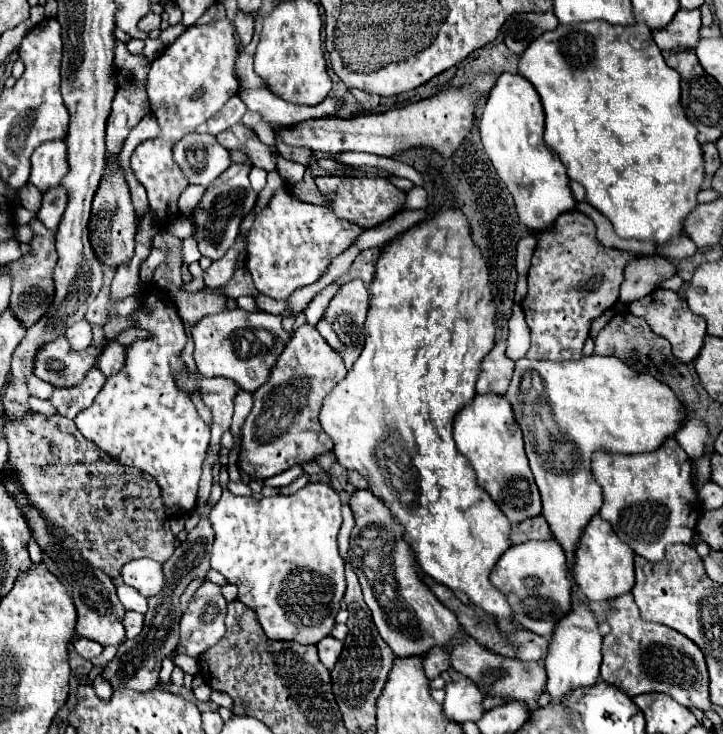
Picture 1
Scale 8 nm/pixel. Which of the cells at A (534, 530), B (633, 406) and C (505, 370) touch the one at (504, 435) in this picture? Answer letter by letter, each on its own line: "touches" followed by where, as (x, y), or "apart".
A: touches (526, 519)
B: touches (525, 452)
C: touches (490, 392)

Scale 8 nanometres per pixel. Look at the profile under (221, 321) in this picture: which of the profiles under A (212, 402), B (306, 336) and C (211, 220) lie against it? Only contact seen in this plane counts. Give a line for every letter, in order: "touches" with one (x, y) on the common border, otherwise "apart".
A: touches (220, 376)
B: touches (275, 365)
C: apart

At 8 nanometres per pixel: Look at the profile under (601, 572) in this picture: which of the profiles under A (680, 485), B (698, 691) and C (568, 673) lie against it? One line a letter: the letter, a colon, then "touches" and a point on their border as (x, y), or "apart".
A: touches (615, 533)
B: touches (619, 595)
C: touches (580, 593)

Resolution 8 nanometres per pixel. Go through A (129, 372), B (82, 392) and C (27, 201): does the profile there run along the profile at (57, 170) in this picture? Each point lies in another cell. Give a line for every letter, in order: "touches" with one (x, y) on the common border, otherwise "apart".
A: apart
B: apart
C: touches (36, 187)

